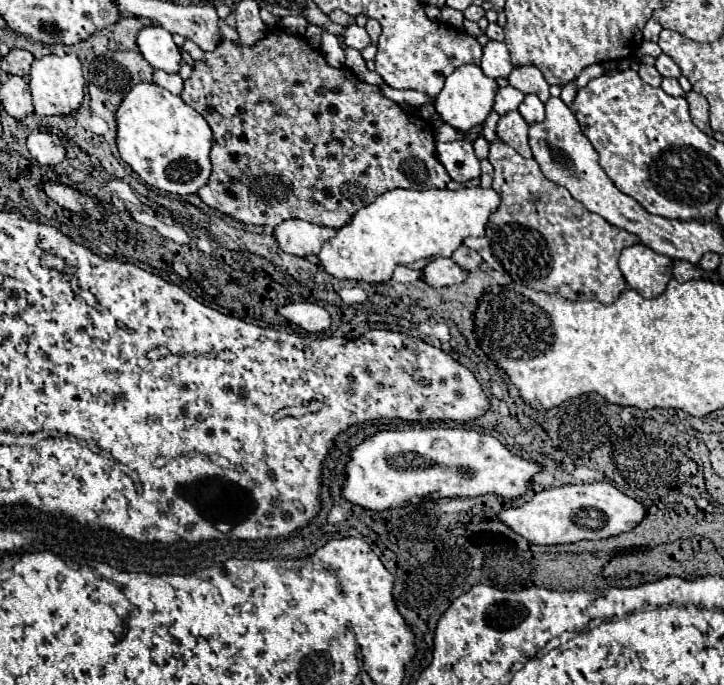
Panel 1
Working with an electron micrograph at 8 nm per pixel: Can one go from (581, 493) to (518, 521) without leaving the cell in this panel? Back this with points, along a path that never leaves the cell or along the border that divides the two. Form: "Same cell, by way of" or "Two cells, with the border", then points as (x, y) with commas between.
Same cell, by way of (552, 506)

